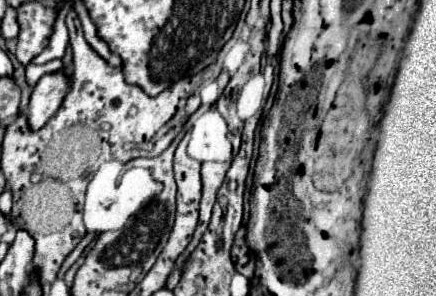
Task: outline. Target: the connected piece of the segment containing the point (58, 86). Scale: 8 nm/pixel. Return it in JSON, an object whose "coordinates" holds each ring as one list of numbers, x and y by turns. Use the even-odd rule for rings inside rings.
{"coordinates":[[63,69,43,75,35,85,29,101,29,127,41,129,57,113,69,89,71,81]]}

